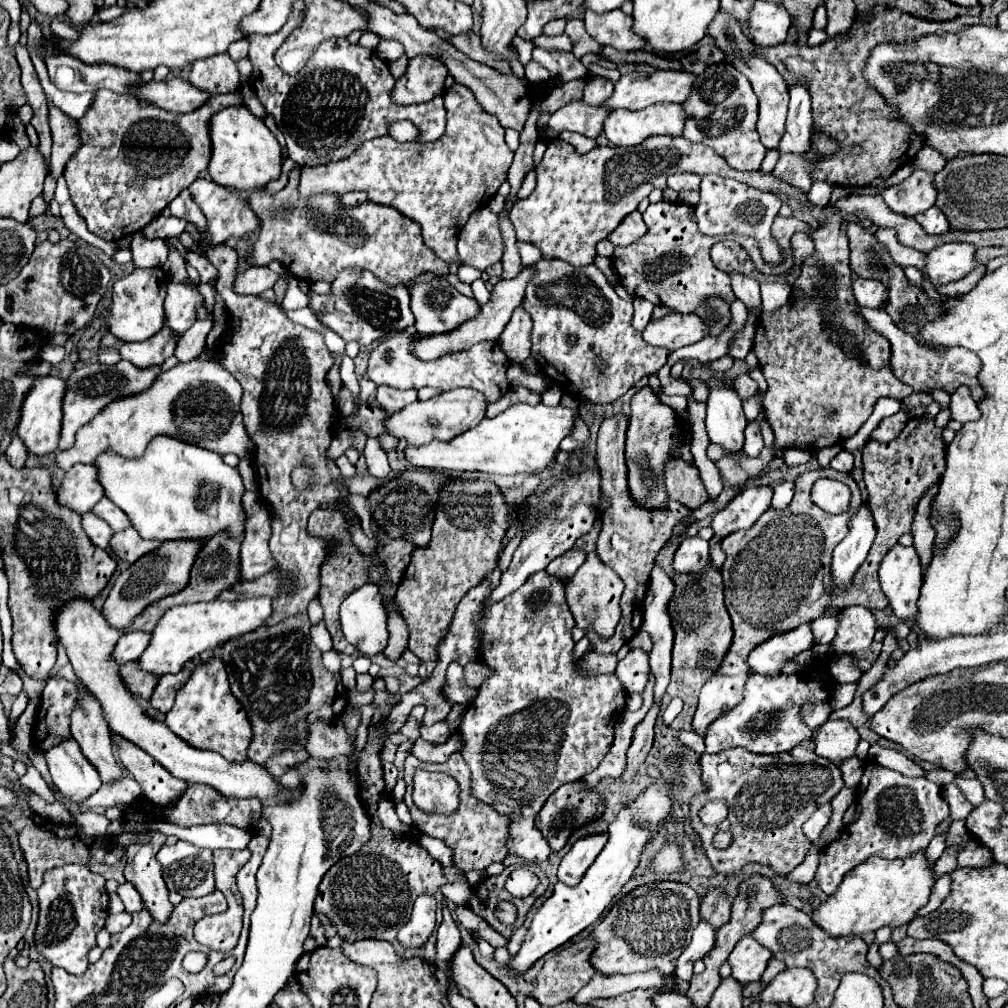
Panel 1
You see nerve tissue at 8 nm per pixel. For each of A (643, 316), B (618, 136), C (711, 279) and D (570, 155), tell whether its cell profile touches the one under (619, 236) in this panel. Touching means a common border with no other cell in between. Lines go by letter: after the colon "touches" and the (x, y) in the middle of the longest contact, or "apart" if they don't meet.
A: apart
B: apart
C: touches (640, 237)
D: touches (621, 221)

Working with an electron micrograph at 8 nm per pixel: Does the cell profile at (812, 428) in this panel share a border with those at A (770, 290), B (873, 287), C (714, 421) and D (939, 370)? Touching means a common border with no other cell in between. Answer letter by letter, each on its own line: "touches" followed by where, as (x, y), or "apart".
A: touches (783, 304)
B: touches (852, 292)
C: touches (734, 454)
D: touches (890, 349)

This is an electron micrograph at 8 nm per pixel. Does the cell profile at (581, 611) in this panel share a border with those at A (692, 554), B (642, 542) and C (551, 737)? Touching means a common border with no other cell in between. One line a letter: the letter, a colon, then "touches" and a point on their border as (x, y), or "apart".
A: apart
B: touches (618, 621)
C: touches (568, 606)

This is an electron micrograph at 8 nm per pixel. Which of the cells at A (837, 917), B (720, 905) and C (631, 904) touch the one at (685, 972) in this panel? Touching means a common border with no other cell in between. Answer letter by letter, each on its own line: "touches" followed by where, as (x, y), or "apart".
A: apart
B: touches (709, 923)
C: touches (685, 946)

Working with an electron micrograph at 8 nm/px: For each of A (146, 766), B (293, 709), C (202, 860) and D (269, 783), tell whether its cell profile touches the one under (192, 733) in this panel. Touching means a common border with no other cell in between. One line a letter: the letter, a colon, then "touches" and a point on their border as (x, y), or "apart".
A: apart
B: touches (231, 693)
C: apart
D: touches (201, 749)

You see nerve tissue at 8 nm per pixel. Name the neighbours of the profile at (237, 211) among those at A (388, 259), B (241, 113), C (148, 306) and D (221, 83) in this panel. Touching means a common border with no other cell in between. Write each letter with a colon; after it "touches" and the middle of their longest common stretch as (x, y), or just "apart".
A: touches (254, 212)
B: touches (225, 188)
C: apart
D: apart

